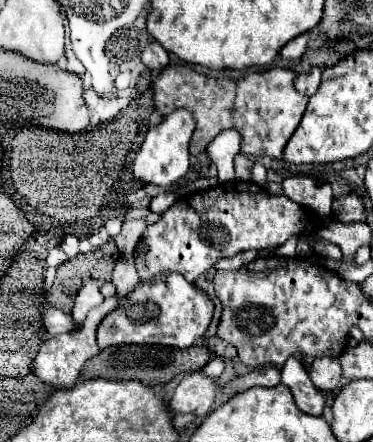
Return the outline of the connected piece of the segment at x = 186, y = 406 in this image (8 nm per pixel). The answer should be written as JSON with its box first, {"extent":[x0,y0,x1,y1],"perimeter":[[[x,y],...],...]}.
{"extent":[168,372,222,416],"perimeter":[[[192,372],[182,378],[168,406],[172,412],[192,412],[196,416],[206,416],[212,410],[220,386],[222,384],[218,378],[210,378],[202,372]]]}

